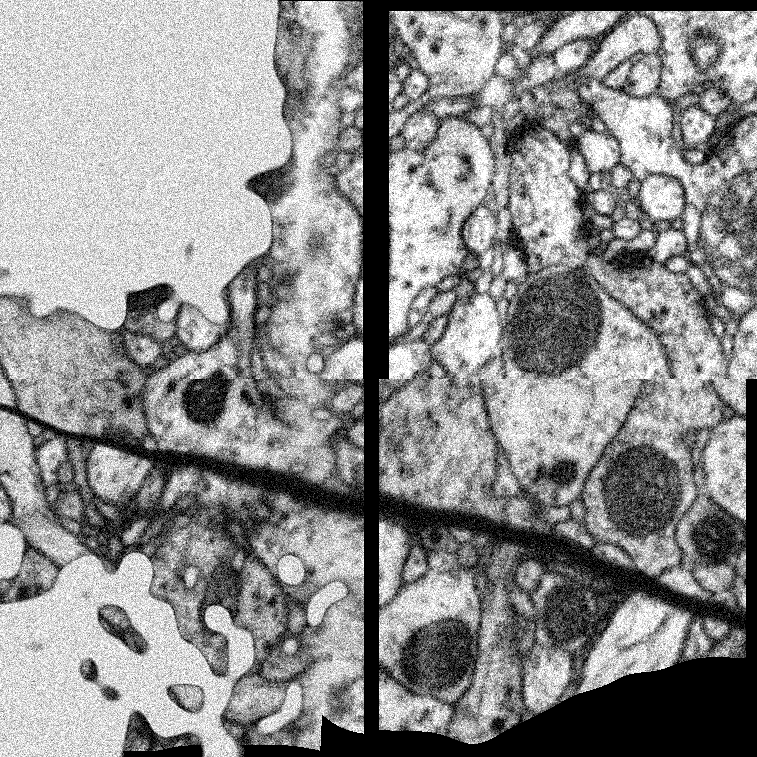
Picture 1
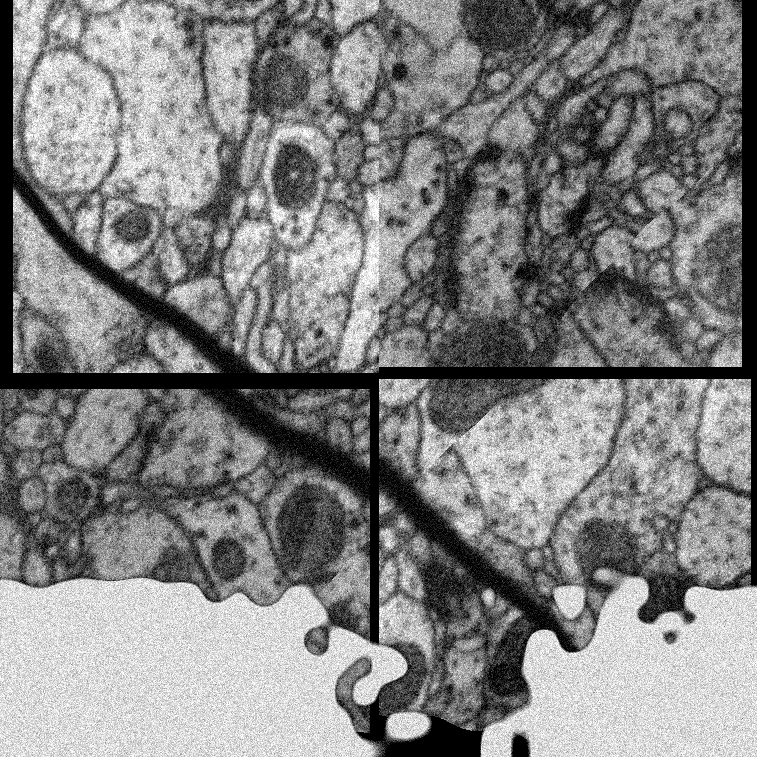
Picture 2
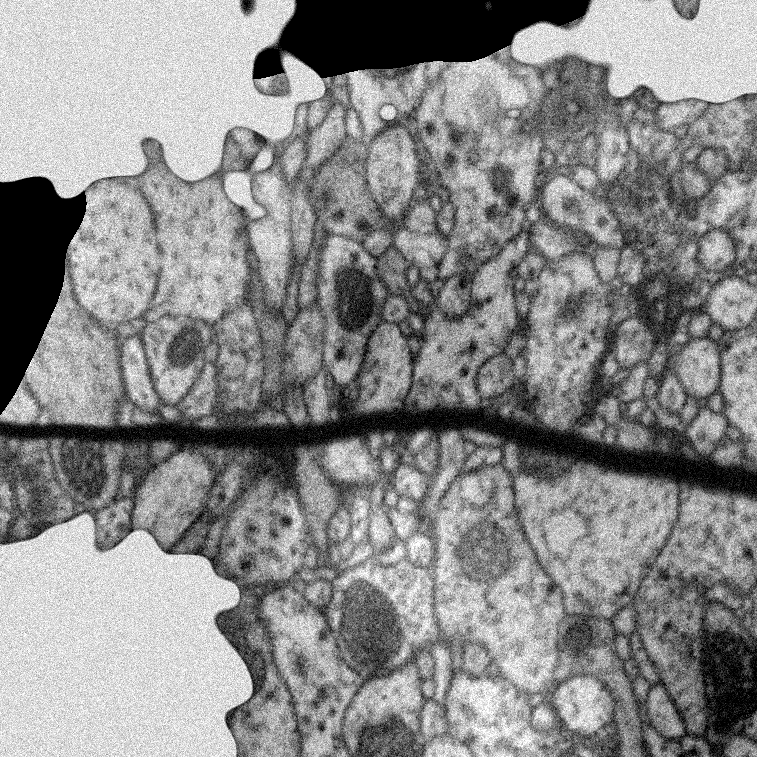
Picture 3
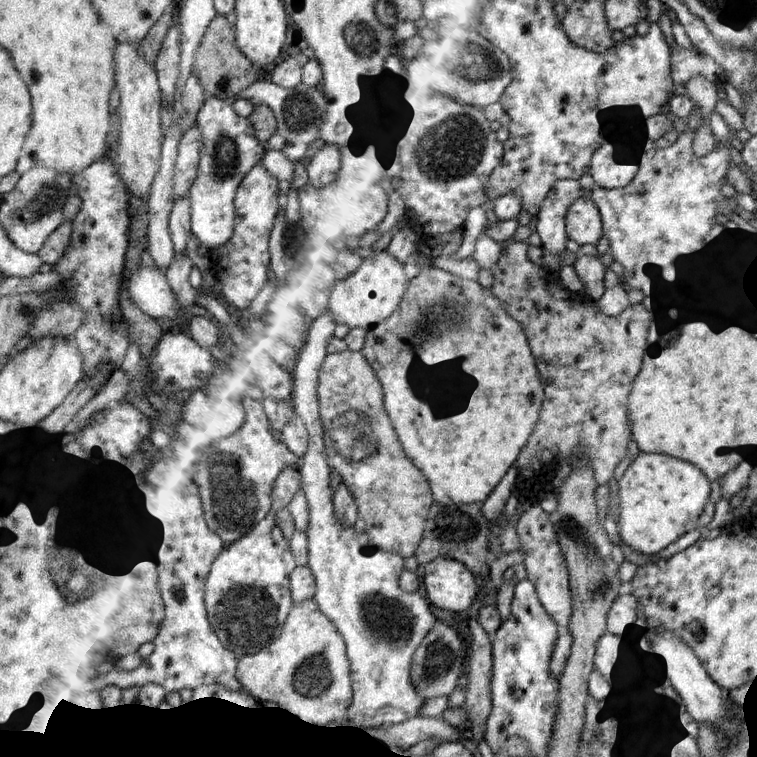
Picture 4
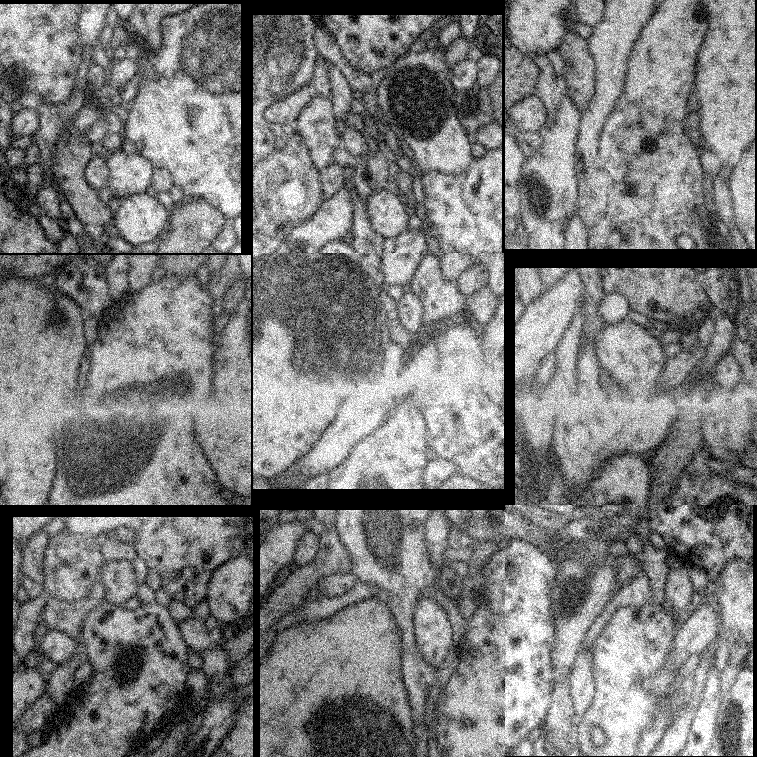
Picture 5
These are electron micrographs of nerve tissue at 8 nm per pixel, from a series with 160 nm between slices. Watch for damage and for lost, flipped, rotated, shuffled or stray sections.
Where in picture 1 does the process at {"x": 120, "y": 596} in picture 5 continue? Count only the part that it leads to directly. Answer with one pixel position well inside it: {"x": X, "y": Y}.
{"x": 644, "y": 484}

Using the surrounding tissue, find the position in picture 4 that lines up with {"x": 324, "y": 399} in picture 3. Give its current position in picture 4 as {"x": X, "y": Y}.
{"x": 191, "y": 248}

